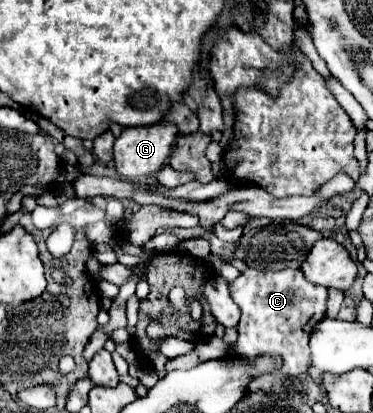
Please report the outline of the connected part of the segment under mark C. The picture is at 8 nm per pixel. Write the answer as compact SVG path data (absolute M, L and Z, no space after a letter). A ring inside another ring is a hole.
M245 269L233 283L229 283L233 301L241 309L241 321L237 325L239 339L231 351L253 357L257 353L281 353L283 367L271 375L261 375L251 383L251 391L263 389L271 395L285 397L283 379L301 377L309 369L309 335L325 317L327 289L313 285L305 279L301 269L283 269L283 271L257 271Z

